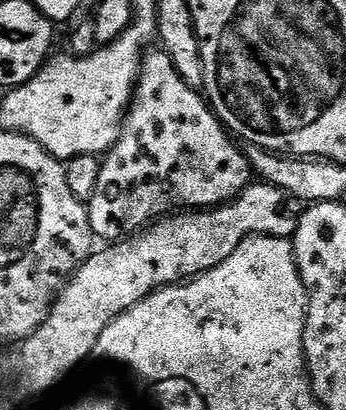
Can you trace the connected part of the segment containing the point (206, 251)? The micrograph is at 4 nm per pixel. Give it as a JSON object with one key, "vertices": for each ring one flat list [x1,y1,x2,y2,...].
{"vertices":[[252,182,240,196,220,207,164,215,146,228,92,251,90,258,64,284,47,317,20,343,23,344,19,348,20,386,31,392,49,391,94,353,97,338,101,338,109,322,155,289,182,284,221,266,251,236,294,237,300,215,300,201,288,192,272,184]]}

